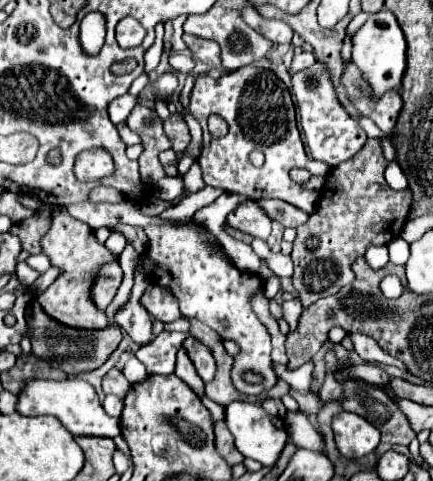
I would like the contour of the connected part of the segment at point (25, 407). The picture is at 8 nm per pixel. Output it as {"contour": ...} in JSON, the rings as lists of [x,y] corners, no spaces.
{"contour":[[[77,377],[65,379],[65,381],[43,381],[43,379],[29,381],[19,395],[17,411],[21,415],[53,415],[75,437],[79,437],[79,435],[117,437],[121,433],[119,419],[109,417],[99,401],[95,389],[87,381],[81,381]]]}

